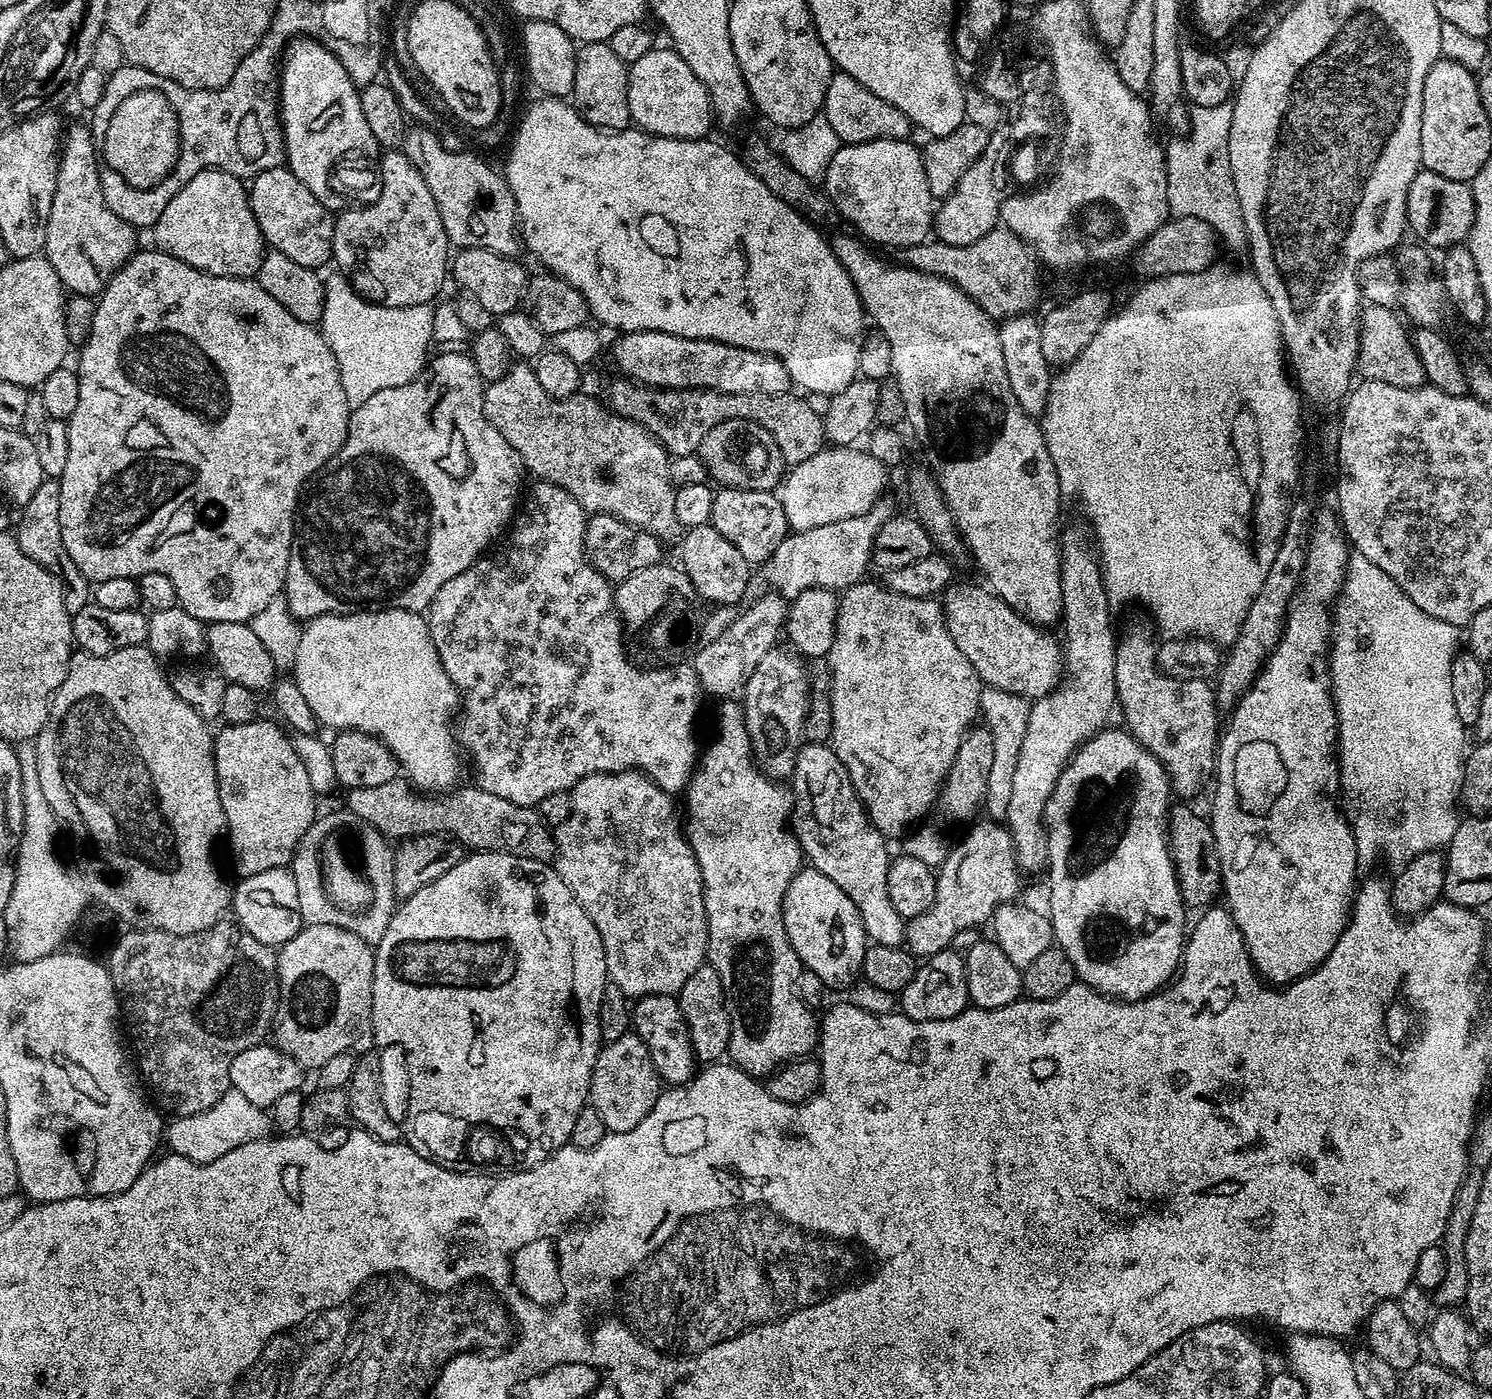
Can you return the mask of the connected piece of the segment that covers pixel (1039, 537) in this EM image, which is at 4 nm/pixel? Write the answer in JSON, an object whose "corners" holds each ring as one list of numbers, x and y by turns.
{"corners":[[855,235,852,236,831,237,832,253,840,259,842,266,850,274,871,323,873,320,876,323,873,325,884,334,886,341,890,342,891,357,893,358,891,375,894,379,896,378,896,384,900,387,900,400,904,403,904,416,908,419,909,426,916,431,917,438,928,447,928,452,932,455,930,468,936,477,937,486,942,490,944,501,948,503,948,509,952,512,956,531,960,533,970,556,972,552,981,574,988,579,986,584,991,591,1001,596,1018,615,1023,616,1031,624,1059,625,1062,620,1064,603,1062,602,1062,578,1060,577,1060,538,1058,527,1056,528,1056,523,1060,520,1060,503,1062,503,1058,474,1054,470,1050,450,1046,450,1044,431,1033,417,1024,413,1022,406,1018,406,1018,398,1014,398,1014,394,1010,390,1010,378,1006,378,1006,361,1002,359,1002,342,997,321,986,315,957,284,952,284,940,276,932,276,929,272,919,272,918,269,909,268,900,262,887,264,882,257,875,256,871,252,873,249,867,243,861,242]]}

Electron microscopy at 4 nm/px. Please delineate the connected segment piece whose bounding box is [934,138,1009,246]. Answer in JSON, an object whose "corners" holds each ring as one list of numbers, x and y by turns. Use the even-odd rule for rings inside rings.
{"corners":[[989,139,984,152,973,162,970,170,962,174,958,186,954,186,945,200,939,201,934,212,934,236,939,243,970,246,970,242,978,242,978,238,990,234,1000,224,1000,207,1009,191,1004,158,999,139]]}

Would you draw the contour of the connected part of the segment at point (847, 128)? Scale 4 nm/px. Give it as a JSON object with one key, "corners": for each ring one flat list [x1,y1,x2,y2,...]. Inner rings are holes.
{"corners":[[839,70,833,71,830,86,826,86,822,115,826,122,830,122,834,134,838,134,841,145,875,140,908,140,914,132,912,120,906,118,898,106,890,106,890,102,886,102,886,98,878,98,878,94,870,94,862,82]]}

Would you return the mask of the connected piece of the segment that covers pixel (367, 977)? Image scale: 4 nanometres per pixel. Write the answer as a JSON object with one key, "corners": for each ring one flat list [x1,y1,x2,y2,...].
{"corners":[[310,924,301,928,298,934,294,934,294,938,290,938,290,942,279,945,276,952,276,978,281,982,286,982,286,995,276,1005,276,1019,274,1021,275,1047,279,1048,281,1052,285,1052,290,1058,294,1058,294,1062,298,1062,301,1069,304,1070,309,1070,308,1068,311,1068,311,1070,320,1069,334,1055,343,1052,367,1053,371,1049,368,1047,373,1047,374,1044,372,1038,372,983,374,982,375,961,376,954,373,945,367,944,362,938,358,938,358,934,350,930,342,930,338,926,314,926]]}

